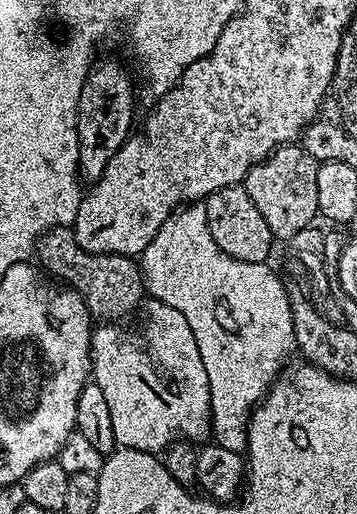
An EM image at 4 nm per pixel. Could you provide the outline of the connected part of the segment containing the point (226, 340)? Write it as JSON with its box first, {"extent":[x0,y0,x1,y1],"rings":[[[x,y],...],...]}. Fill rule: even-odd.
{"extent":[140,203,296,454],"rings":[[[194,203],[179,209],[160,231],[156,231],[156,239],[152,239],[140,254],[140,268],[145,292],[153,300],[176,307],[176,311],[188,319],[192,335],[196,335],[196,347],[200,347],[200,360],[208,375],[213,444],[241,454],[248,445],[248,426],[254,406],[269,393],[270,386],[283,372],[290,352],[293,354],[296,349],[288,289],[282,286],[269,264],[253,265],[224,255],[224,251],[216,247],[212,231],[208,231],[205,212]]]}

